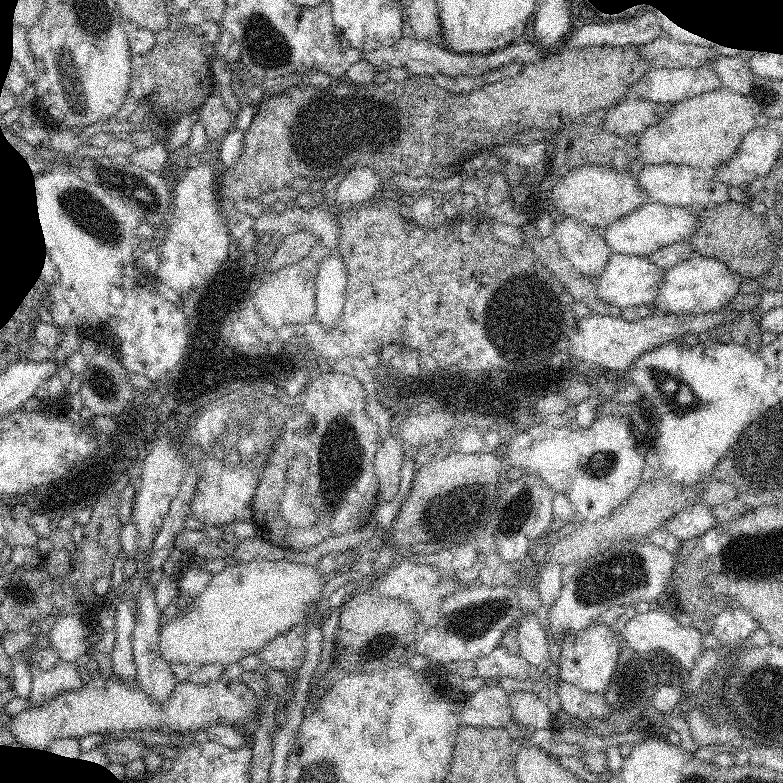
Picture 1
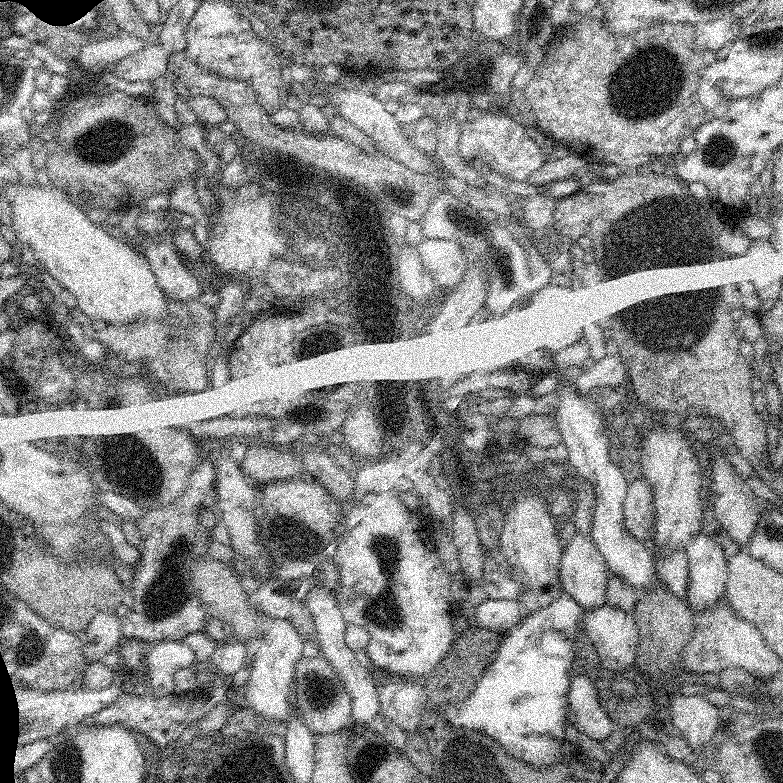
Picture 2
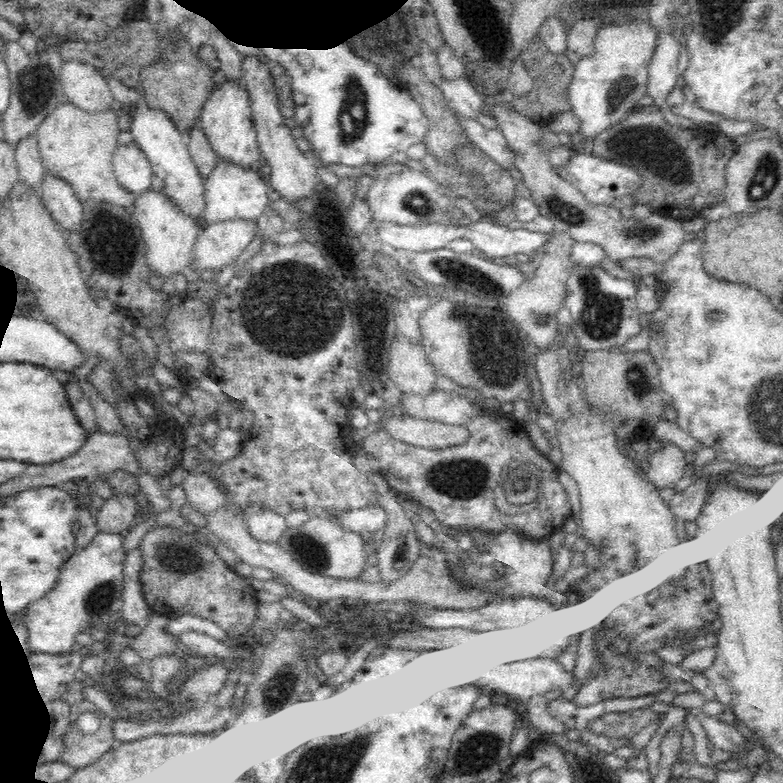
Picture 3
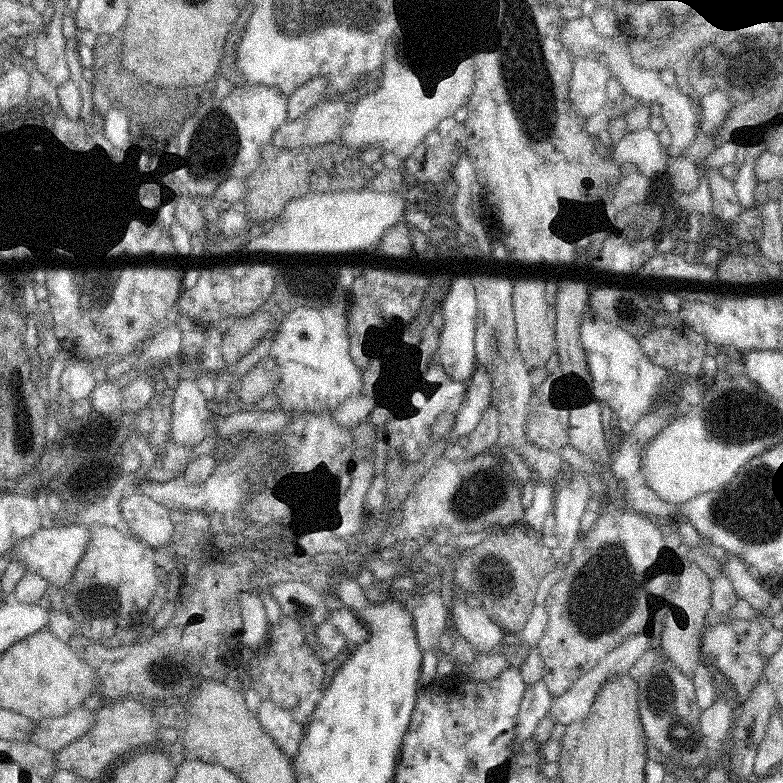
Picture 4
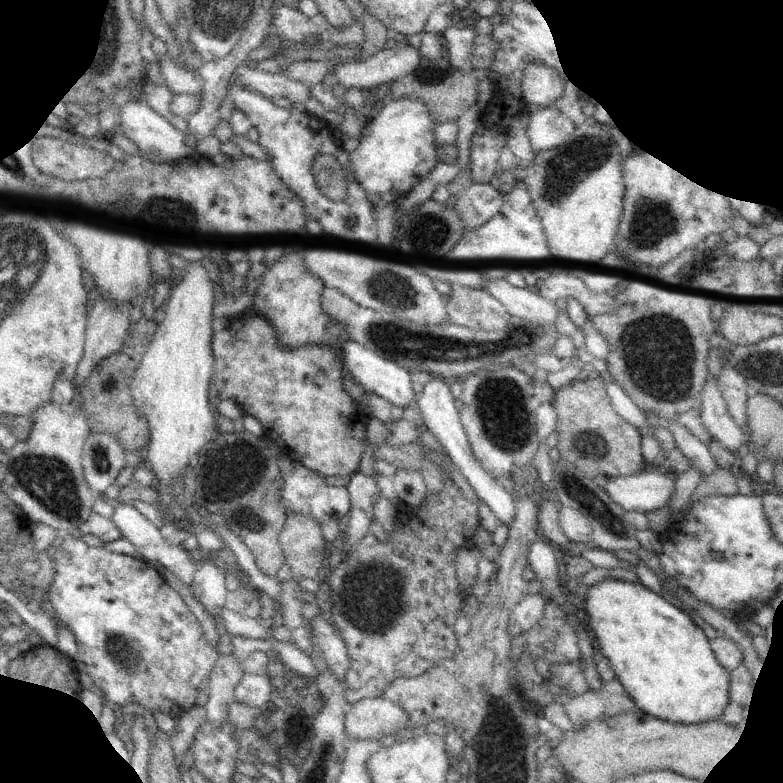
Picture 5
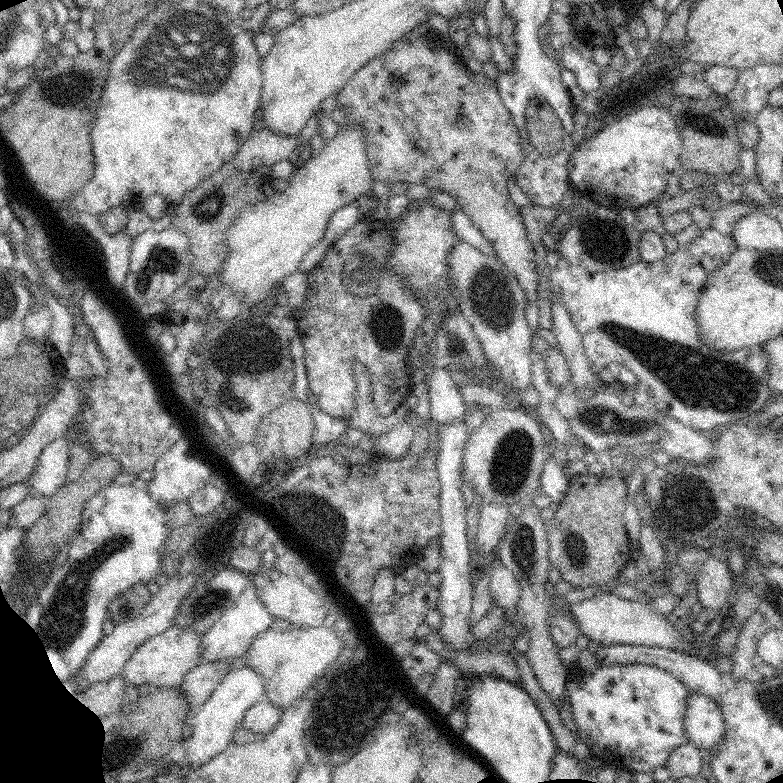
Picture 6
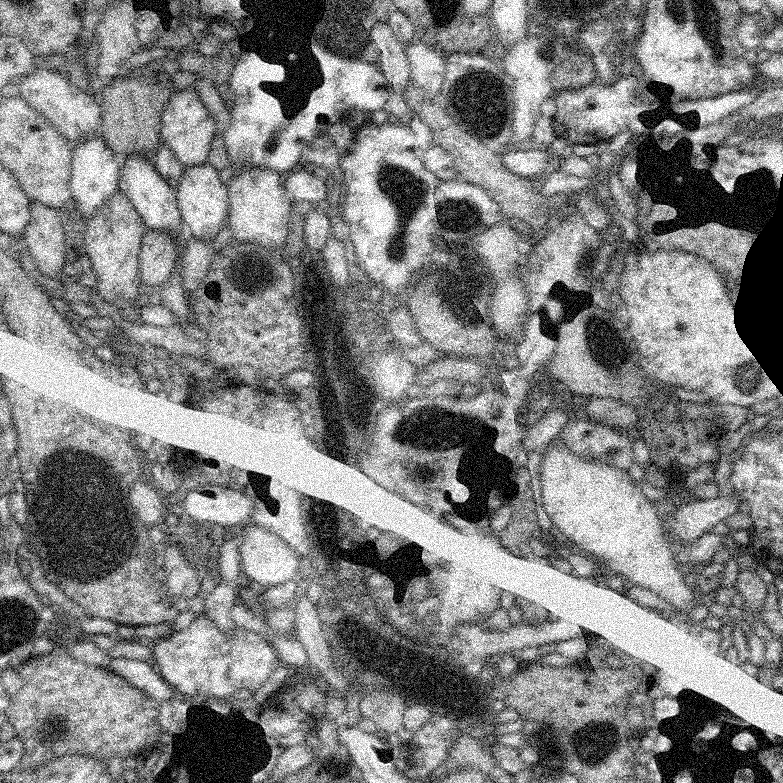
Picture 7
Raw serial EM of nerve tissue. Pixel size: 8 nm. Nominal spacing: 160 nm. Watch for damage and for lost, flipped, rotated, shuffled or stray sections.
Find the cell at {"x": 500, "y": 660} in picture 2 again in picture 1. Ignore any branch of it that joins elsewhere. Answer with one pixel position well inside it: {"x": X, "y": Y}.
{"x": 732, "y": 384}

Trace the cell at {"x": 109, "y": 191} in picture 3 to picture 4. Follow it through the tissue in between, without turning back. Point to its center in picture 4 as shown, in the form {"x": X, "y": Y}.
{"x": 43, "y": 676}

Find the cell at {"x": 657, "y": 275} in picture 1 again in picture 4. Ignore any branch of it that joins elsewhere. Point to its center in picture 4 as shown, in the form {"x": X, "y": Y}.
{"x": 55, "y": 552}

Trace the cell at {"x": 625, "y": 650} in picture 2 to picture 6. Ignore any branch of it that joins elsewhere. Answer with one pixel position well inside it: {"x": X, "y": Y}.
{"x": 164, "y": 661}

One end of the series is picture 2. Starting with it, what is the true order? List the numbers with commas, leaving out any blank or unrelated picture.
2, 7, 1, 3, 6, 5, 4

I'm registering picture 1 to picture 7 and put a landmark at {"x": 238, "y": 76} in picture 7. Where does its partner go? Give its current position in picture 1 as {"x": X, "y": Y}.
{"x": 714, "y": 339}

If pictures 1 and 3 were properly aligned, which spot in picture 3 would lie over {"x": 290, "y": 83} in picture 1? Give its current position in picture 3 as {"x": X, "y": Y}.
{"x": 122, "y": 588}

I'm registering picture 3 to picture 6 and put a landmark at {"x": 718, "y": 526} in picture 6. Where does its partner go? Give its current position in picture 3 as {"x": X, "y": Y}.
{"x": 158, "y": 692}

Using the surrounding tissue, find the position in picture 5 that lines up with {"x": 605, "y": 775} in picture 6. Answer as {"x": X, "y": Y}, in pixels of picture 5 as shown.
{"x": 762, "y": 617}

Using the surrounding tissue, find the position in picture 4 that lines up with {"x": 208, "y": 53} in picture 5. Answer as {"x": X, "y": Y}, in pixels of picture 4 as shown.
{"x": 691, "y": 75}

